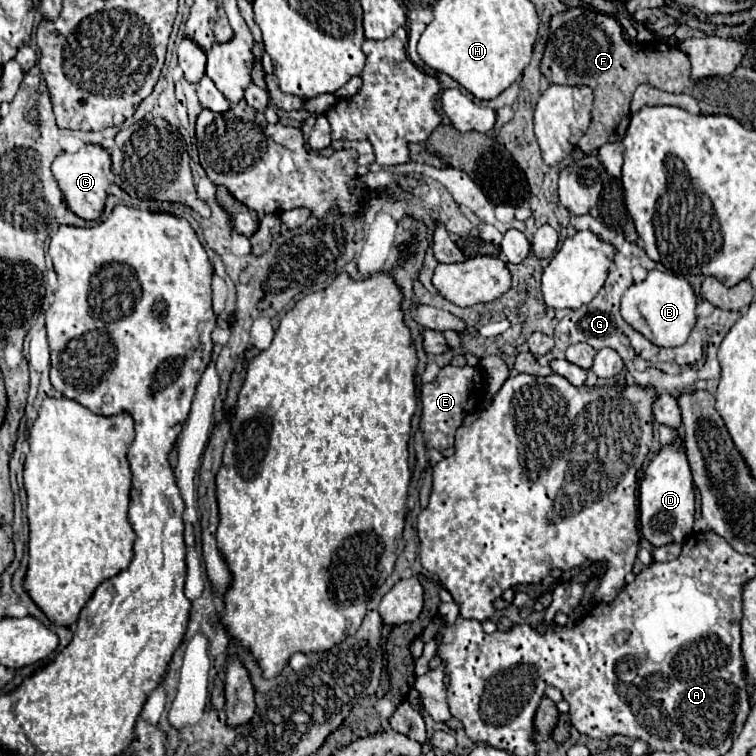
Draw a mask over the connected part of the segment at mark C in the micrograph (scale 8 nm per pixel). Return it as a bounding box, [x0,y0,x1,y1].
[52,145,114,221]

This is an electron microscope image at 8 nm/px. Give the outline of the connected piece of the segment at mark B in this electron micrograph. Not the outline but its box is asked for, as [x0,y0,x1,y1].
[620,269,696,347]

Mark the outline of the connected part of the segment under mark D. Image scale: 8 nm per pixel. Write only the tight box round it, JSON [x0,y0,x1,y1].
[640,447,694,547]

